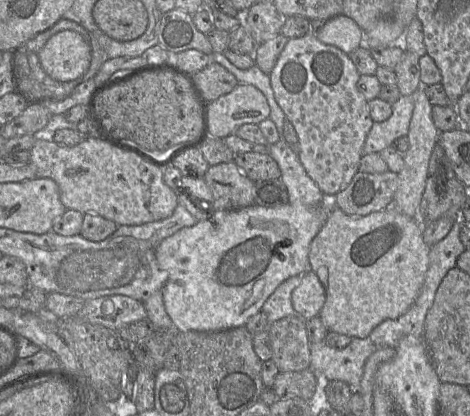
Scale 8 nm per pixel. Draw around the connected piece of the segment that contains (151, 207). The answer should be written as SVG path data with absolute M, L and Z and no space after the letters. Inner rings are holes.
M45 132L30 150L37 177L54 180L66 209L100 215L121 225L141 225L170 217L178 196L164 181L163 170L134 153L115 148L99 138L83 139L75 146L57 144Z

